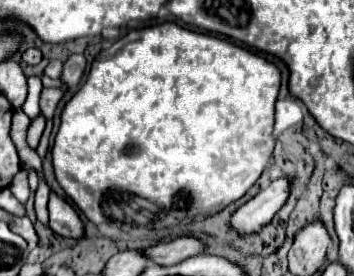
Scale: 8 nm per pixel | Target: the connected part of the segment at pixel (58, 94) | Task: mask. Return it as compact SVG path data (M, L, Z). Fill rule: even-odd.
M44 89L42 95L40 95L40 111L46 119L52 119L54 117L54 111L56 111L56 105L58 101L62 99L62 91L60 89Z

